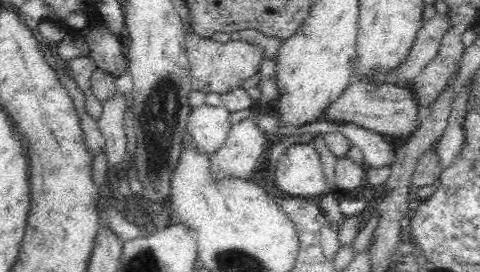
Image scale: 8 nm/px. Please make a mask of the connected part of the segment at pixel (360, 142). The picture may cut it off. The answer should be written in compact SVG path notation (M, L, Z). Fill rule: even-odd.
M321 118L313 124L312 134L327 134L327 132L343 133L352 146L363 151L364 165L377 168L392 163L394 150L381 133L376 133L352 122L336 122Z

